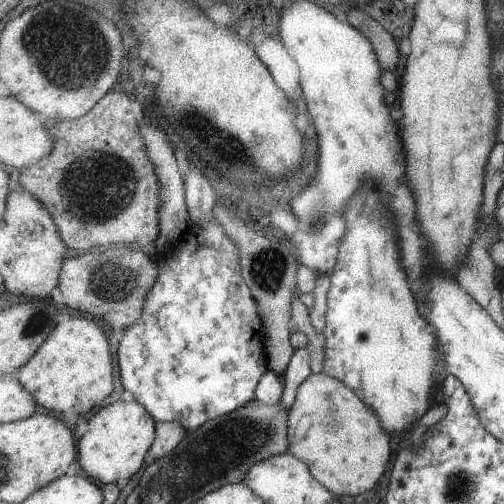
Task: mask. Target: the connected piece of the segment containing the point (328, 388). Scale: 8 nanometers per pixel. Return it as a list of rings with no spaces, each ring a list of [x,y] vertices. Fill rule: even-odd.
[[[323,372],[311,373],[299,385],[295,401],[290,408],[289,452],[310,465],[311,474],[336,496],[359,496],[379,482],[387,472],[387,464],[393,456],[394,438],[383,428],[381,418],[371,406],[367,406],[343,381]]]

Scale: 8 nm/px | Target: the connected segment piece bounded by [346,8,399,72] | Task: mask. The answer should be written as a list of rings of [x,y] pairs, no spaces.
[[[359,8],[348,10],[346,16],[347,21],[361,30],[374,44],[382,69],[387,72],[393,72],[393,68],[396,70],[397,62],[399,62],[399,45],[391,32]]]

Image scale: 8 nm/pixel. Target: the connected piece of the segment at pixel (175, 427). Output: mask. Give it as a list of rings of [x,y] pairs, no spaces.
[[[179,420],[158,422],[157,438],[151,446],[151,450],[147,452],[146,464],[153,464],[159,458],[173,452],[186,439],[187,433],[188,431],[183,428],[183,424]]]

